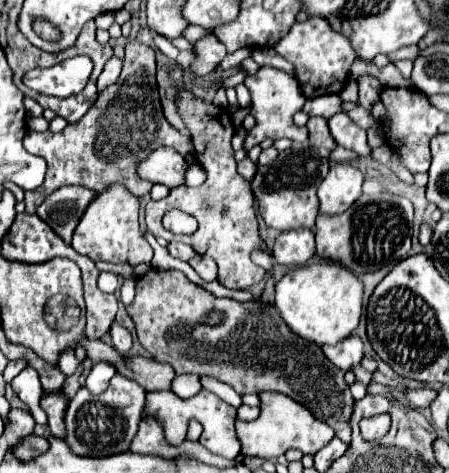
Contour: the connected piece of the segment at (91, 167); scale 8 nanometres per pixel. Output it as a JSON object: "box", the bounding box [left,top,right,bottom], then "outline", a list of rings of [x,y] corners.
{"box":[24,42,196,214],"outline":[[[128,42],[124,48],[122,62],[124,66],[120,78],[98,94],[98,100],[84,114],[82,120],[68,124],[58,134],[46,130],[42,134],[28,132],[24,136],[24,148],[34,156],[44,158],[48,164],[46,184],[42,184],[38,190],[26,192],[24,202],[28,214],[34,214],[48,194],[68,184],[86,186],[96,192],[104,192],[108,184],[122,184],[134,196],[138,198],[146,196],[152,188],[152,182],[142,180],[136,174],[136,168],[142,160],[146,160],[148,154],[152,154],[156,148],[162,146],[170,146],[176,152],[180,152],[188,164],[196,162],[192,140],[180,134],[176,128],[172,128],[162,116],[162,106],[154,78],[156,76],[154,50],[140,42]]]}

